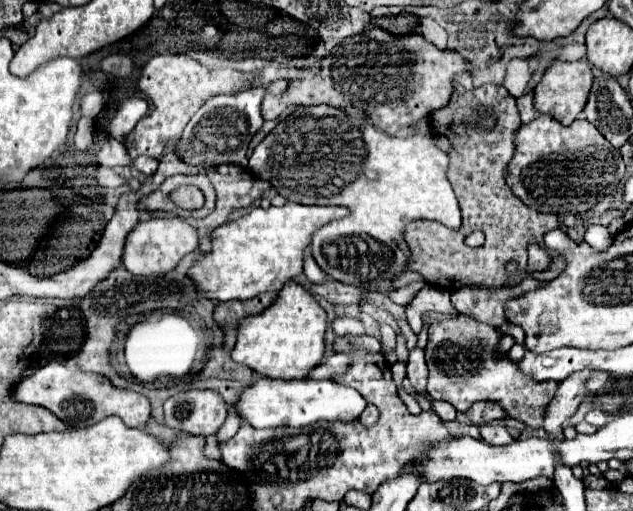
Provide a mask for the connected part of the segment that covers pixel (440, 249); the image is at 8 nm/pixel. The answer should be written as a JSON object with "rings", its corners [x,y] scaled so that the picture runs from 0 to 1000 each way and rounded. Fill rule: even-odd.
{"rings":[[[763,166],[757,174],[731,178],[725,182],[719,202],[709,202],[706,209],[687,217],[681,225],[681,245],[687,264],[703,264],[712,284],[716,299],[709,299],[712,319],[706,346],[719,370],[719,382],[725,389],[731,440],[725,452],[716,452],[690,432],[652,432],[640,448],[640,472],[649,483],[649,530],[662,530],[678,558],[687,558],[694,566],[722,569],[728,562],[766,562],[766,566],[807,566],[820,558],[833,538],[842,538],[842,546],[870,550],[877,546],[893,515],[886,503],[870,503],[870,519],[861,530],[833,530],[833,483],[839,472],[848,472],[858,479],[858,460],[877,444],[883,444],[883,432],[877,421],[858,421],[820,393],[820,386],[810,382],[807,366],[801,362],[801,323],[810,311],[814,284],[810,264],[823,249],[820,221],[814,209],[814,190],[788,166]],[[760,225],[779,225],[782,249],[766,252],[744,241],[744,233],[754,233]],[[747,452],[766,456],[766,476],[754,487],[744,487],[735,479],[735,464]],[[814,511],[820,519],[820,534],[804,546],[798,542],[798,515]]]}

